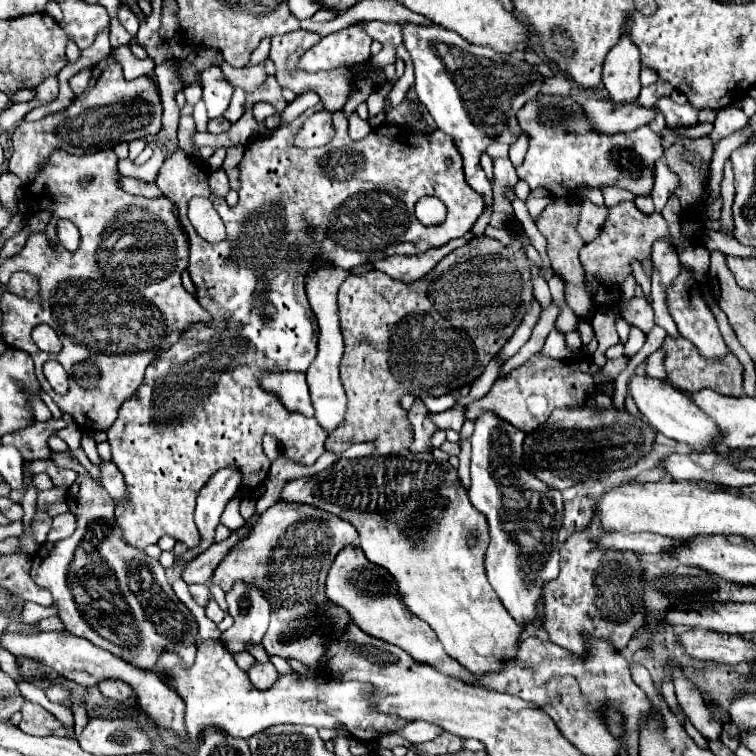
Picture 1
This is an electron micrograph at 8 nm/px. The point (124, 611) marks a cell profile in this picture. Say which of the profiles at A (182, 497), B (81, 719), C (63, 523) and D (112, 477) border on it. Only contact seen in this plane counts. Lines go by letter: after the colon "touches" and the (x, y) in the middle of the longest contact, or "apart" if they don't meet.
A: touches (122, 531)
B: apart
C: touches (73, 530)
D: touches (107, 492)

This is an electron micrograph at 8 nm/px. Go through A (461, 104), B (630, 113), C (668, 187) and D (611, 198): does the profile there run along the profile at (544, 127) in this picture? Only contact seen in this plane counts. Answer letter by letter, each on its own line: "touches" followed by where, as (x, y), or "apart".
A: touches (520, 110)
B: touches (601, 132)
C: touches (653, 173)
D: touches (620, 187)

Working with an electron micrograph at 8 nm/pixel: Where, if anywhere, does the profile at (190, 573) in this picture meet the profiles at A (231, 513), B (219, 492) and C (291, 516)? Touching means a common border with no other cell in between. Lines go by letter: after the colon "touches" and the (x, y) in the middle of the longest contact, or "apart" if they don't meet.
A: touches (240, 527)
B: touches (198, 555)
C: touches (232, 547)

